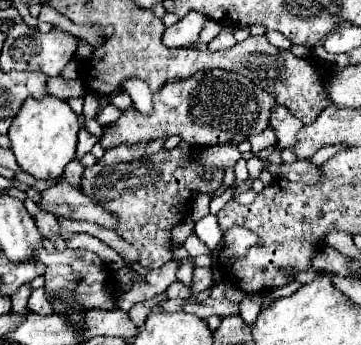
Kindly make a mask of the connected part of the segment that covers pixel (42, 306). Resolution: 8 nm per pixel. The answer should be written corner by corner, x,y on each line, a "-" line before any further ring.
36,289
28,301
28,307
32,313
38,315
48,315
52,313
52,303
48,301
48,293
44,293
44,289

